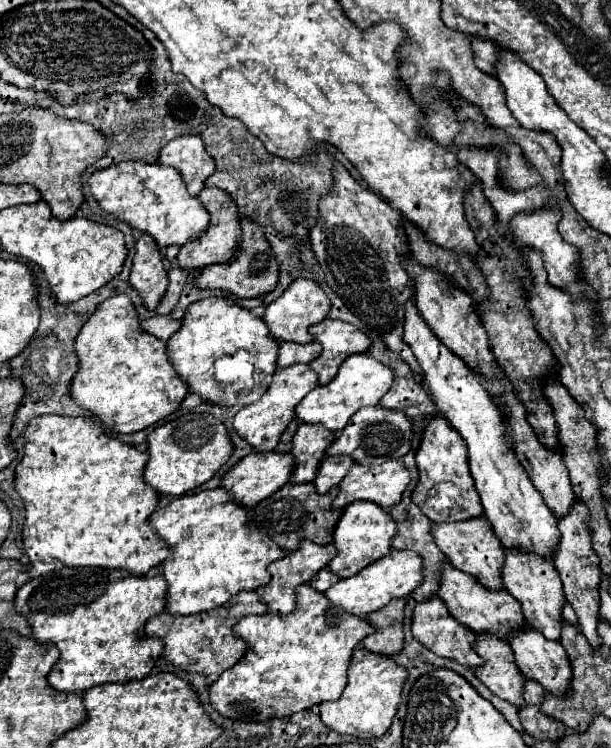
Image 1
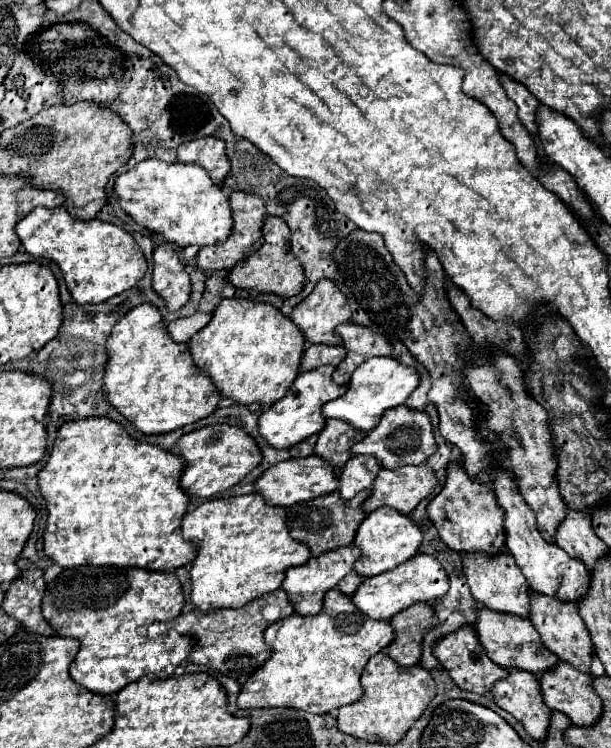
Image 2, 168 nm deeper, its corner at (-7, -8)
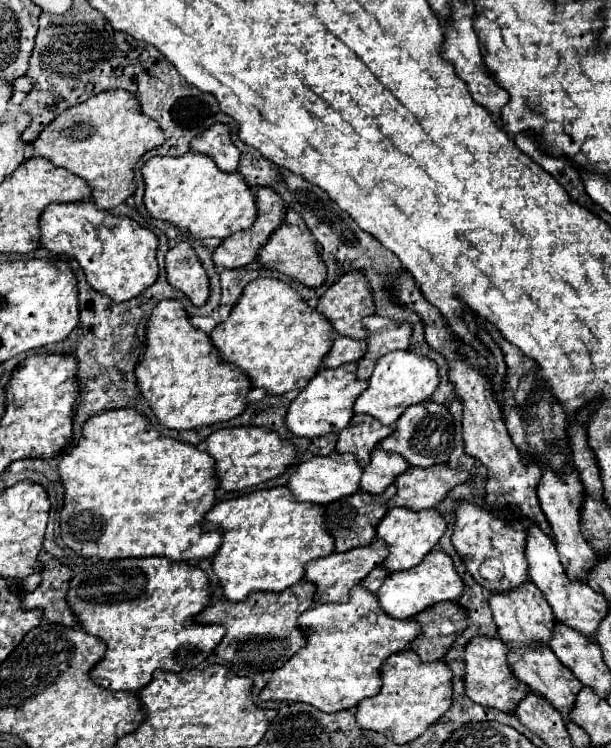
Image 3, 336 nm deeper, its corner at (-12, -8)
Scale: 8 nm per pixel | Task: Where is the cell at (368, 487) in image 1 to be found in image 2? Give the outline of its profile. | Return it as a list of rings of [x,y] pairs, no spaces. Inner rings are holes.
[[[429,465],[399,467],[395,471],[381,469],[373,483],[373,495],[363,503],[363,511],[371,513],[377,507],[389,505],[403,515],[411,515],[411,511],[433,493],[435,485],[437,477]]]

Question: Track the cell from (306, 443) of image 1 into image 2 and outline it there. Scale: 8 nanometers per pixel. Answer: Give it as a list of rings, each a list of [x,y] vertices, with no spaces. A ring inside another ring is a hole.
[[[329,419],[327,427],[319,433],[317,445],[315,445],[315,455],[331,461],[337,465],[337,473],[343,469],[343,465],[353,457],[351,447],[359,439],[363,439],[367,433],[365,431],[355,431],[349,423]]]

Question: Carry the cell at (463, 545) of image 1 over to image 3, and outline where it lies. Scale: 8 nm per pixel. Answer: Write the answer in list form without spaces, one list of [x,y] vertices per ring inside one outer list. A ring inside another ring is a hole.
[[[532,581],[522,583],[516,589],[504,591],[504,593],[490,593],[488,597],[490,609],[494,613],[494,623],[498,625],[498,635],[504,643],[510,645],[528,645],[528,643],[542,643],[548,645],[550,641],[550,631],[554,625],[554,613],[552,607],[548,605],[548,601],[544,599],[544,595],[536,589],[536,585]]]

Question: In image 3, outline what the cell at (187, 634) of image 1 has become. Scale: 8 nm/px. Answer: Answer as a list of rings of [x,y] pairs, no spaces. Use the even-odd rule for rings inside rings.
[[[302,579],[296,585],[286,587],[278,593],[268,591],[268,595],[252,595],[252,599],[246,599],[242,603],[242,609],[240,603],[228,601],[224,601],[222,605],[210,605],[202,613],[198,613],[194,621],[206,625],[222,625],[226,629],[226,637],[214,649],[214,655],[228,663],[236,675],[252,679],[256,673],[274,671],[282,667],[304,645],[298,615],[308,607],[312,607],[312,583]]]

